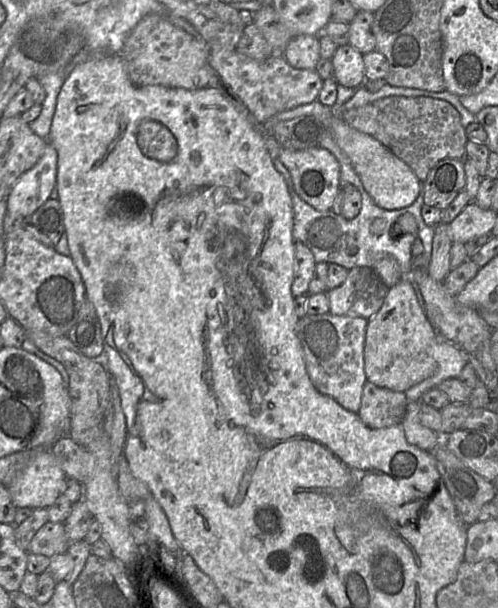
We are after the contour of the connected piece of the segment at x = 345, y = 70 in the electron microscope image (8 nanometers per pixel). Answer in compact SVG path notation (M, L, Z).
M346 44L339 46L332 56L331 62L334 69L333 78L336 80L338 85L348 88L358 88L364 86L365 81L369 81L365 79L363 54L351 45Z

